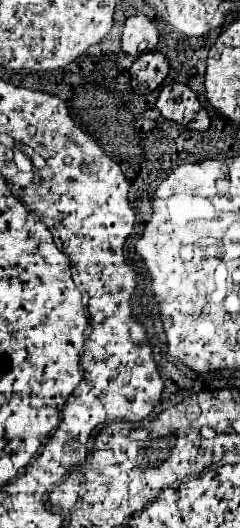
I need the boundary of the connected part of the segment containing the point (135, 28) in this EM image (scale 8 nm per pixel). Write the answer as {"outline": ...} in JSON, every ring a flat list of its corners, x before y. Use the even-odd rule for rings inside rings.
{"outline":[[130,16,122,30,122,52,138,58,144,52,152,52,158,44,158,30,146,16]]}

